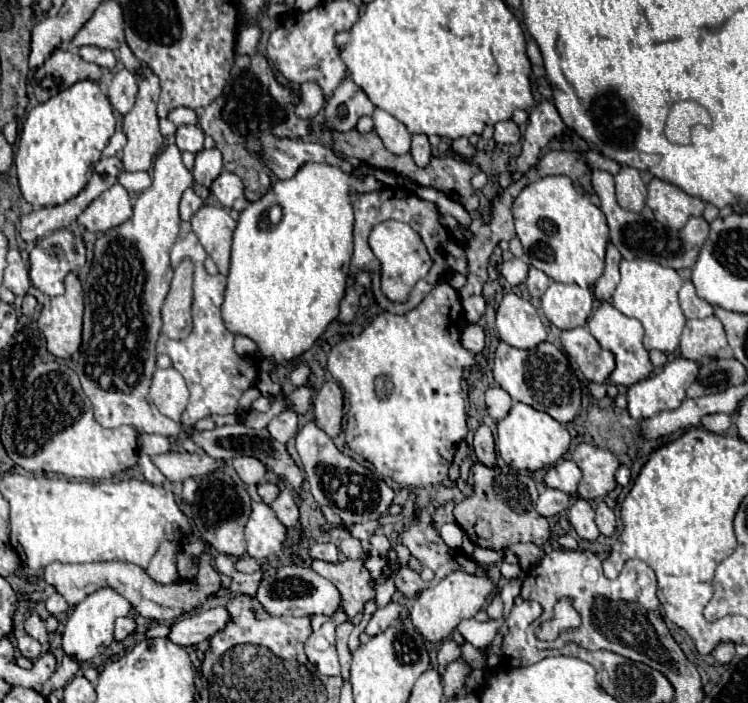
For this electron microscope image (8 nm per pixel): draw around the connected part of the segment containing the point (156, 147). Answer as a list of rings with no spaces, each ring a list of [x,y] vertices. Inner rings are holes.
[[[142,64],[140,70],[136,70],[138,76],[138,96],[136,96],[136,104],[134,108],[124,116],[124,132],[128,138],[128,144],[122,150],[122,162],[124,162],[124,170],[150,170],[154,156],[160,152],[162,148],[162,134],[158,130],[158,116],[156,116],[156,104],[158,104],[158,96],[160,96],[160,82],[158,76],[146,66]]]

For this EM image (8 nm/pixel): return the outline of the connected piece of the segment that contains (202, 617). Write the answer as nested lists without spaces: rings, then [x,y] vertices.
[[[216,606],[204,612],[196,612],[194,616],[180,618],[172,624],[172,632],[168,638],[178,646],[195,646],[224,630],[228,620],[230,612],[226,610],[226,606]]]

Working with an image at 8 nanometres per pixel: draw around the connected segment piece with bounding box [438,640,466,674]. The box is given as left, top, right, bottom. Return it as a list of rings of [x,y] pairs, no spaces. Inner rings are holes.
[[[448,640],[448,642],[442,642],[442,646],[440,646],[440,654],[438,654],[438,672],[442,674],[444,672],[444,668],[452,662],[452,660],[458,660],[458,656],[464,656],[466,654],[466,648],[460,648],[460,646],[456,646],[452,640]]]

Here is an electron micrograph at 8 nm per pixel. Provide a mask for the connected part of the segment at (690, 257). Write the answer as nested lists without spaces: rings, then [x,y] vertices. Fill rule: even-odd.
[[[594,170],[592,172],[592,186],[594,192],[600,198],[600,210],[604,212],[606,220],[608,220],[608,228],[610,228],[610,242],[620,250],[622,258],[632,260],[632,258],[644,258],[644,260],[656,260],[662,266],[674,268],[674,270],[682,270],[682,268],[692,268],[698,252],[702,248],[702,244],[708,238],[708,222],[698,216],[698,218],[690,218],[686,222],[686,226],[678,232],[668,230],[666,226],[662,226],[660,222],[648,222],[642,214],[634,214],[628,210],[622,210],[616,202],[616,194],[614,194],[614,176],[610,172],[604,170]]]

